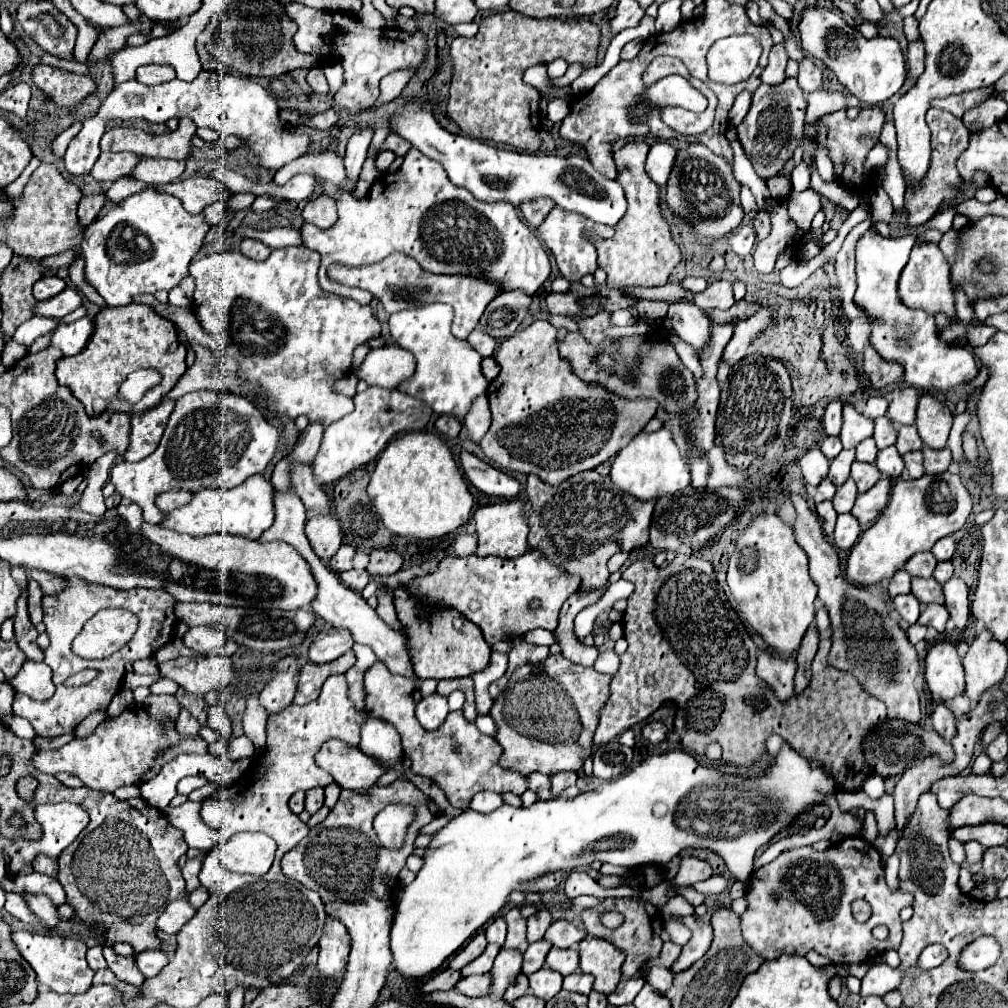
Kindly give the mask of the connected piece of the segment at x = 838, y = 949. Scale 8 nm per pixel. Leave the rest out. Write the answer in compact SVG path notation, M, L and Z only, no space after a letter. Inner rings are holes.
M848 837L826 851L816 851L810 845L806 847L792 847L782 851L772 863L762 865L752 873L752 887L748 883L744 899L748 901L748 911L740 915L740 927L744 941L764 959L776 959L782 951L806 955L808 951L818 951L828 959L836 959L834 963L864 963L874 959L884 951L898 951L900 947L900 909L912 905L912 895L908 893L894 893L888 889L884 881L884 867L882 857L878 851L864 841L862 837ZM854 899L866 899L872 905L872 917L866 923L858 923L852 917L850 903ZM876 925L886 925L890 929L890 937L886 941L878 941L872 935Z

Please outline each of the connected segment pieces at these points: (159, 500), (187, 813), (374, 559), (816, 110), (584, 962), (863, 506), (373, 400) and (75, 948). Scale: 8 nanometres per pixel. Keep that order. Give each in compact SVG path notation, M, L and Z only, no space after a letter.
M170 491L170 493L158 495L156 497L156 505L160 505L162 511L172 511L176 507L182 507L190 499L192 499L192 493L190 491Z
M186 801L180 807L166 807L164 813L168 815L168 821L184 831L184 839L190 847L202 849L202 851L210 851L218 841L220 835L212 829L208 829L202 819L200 819L200 803L192 803Z
M376 549L370 553L366 571L370 575L394 575L402 567L402 557L392 549Z
M824 89L824 91L810 93L808 109L806 109L806 123L814 123L822 115L832 113L832 111L840 111L840 109L848 109L848 99L846 99L844 91Z
M586 937L580 941L580 969L584 973L594 975L594 991L600 991L604 995L610 995L620 977L622 977L622 963L624 953L616 949L612 943L596 937Z
M882 477L872 489L858 495L858 499L856 499L854 507L852 507L852 515L860 521L860 525L872 523L882 513L882 509L888 503L890 487L892 487L892 479Z
M368 387L364 393L356 393L354 403L356 409L350 415L330 423L324 431L320 451L312 465L314 475L318 475L322 483L338 481L346 473L374 461L398 433L424 429L432 415L432 409L420 399L382 387Z
M14 931L12 941L20 951L20 955L36 971L36 979L40 985L46 985L56 993L84 993L90 989L94 971L88 967L88 961L86 961L88 947L82 941L64 939L58 935L38 935L30 931Z

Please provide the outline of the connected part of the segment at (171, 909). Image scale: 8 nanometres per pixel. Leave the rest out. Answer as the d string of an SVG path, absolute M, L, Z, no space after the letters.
M178 899L178 901L172 901L168 905L168 909L160 915L160 919L156 921L156 927L164 933L178 933L182 929L182 925L192 919L196 913L194 907L190 907L188 899Z

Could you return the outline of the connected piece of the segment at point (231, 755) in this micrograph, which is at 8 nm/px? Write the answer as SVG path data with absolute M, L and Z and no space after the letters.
M246 735L232 739L228 751L224 753L226 759L242 759L242 757L252 757L252 755L254 755L254 743Z

